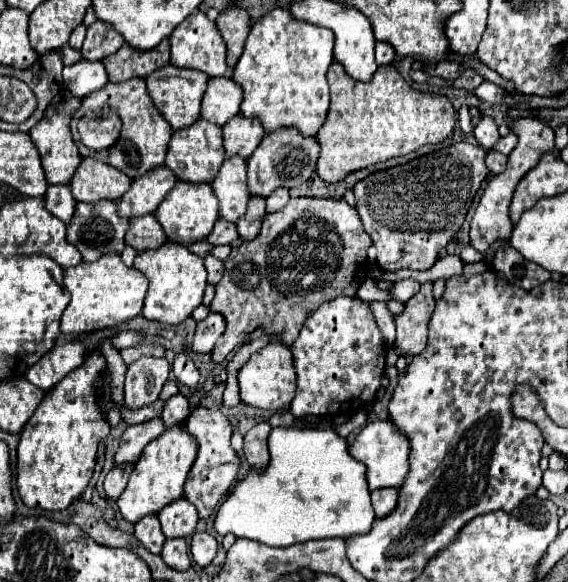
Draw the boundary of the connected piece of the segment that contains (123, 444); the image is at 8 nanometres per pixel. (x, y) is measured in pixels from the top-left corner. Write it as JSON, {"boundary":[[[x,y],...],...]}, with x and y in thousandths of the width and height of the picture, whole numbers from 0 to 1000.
{"boundary":[[[271,716],[257,727],[229,730],[211,754],[211,771],[204,775],[204,799],[222,796],[222,792],[239,796],[243,785],[250,782],[250,771],[268,754],[275,754],[285,741],[289,741],[289,723],[282,716]]]}

